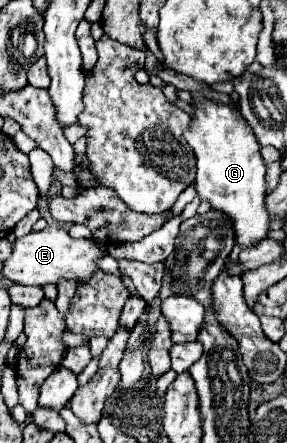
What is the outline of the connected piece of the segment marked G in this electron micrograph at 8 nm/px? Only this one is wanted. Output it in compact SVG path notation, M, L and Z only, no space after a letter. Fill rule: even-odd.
M193 100L193 114L191 124L185 132L185 140L195 152L197 158L197 178L195 188L201 200L207 200L215 210L225 212L233 220L233 228L237 234L237 244L241 248L251 248L259 240L269 234L269 214L265 210L265 162L261 158L261 146L255 140L249 124L241 118L239 110L229 104L215 102L215 100Z

